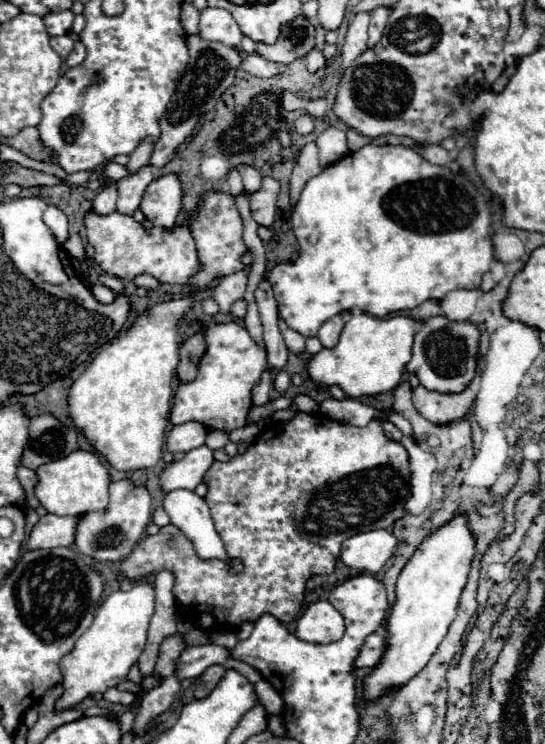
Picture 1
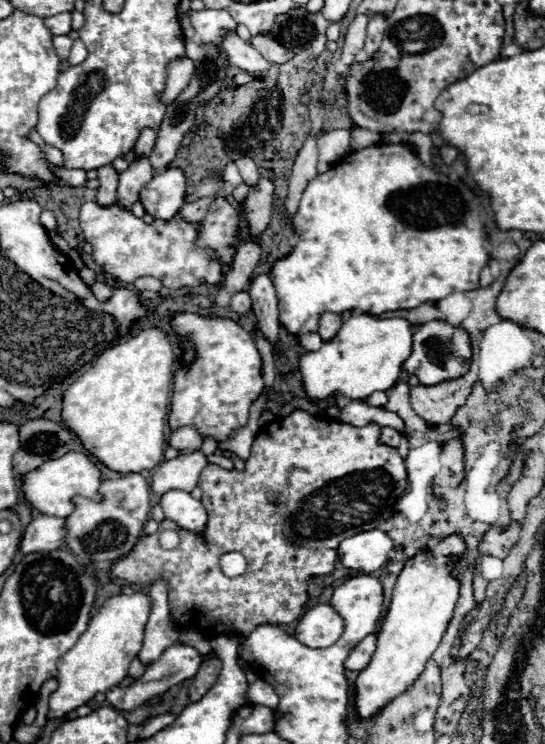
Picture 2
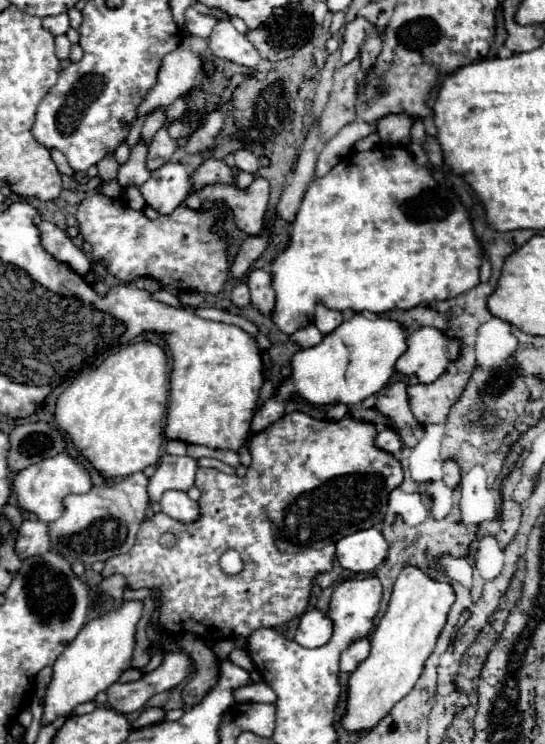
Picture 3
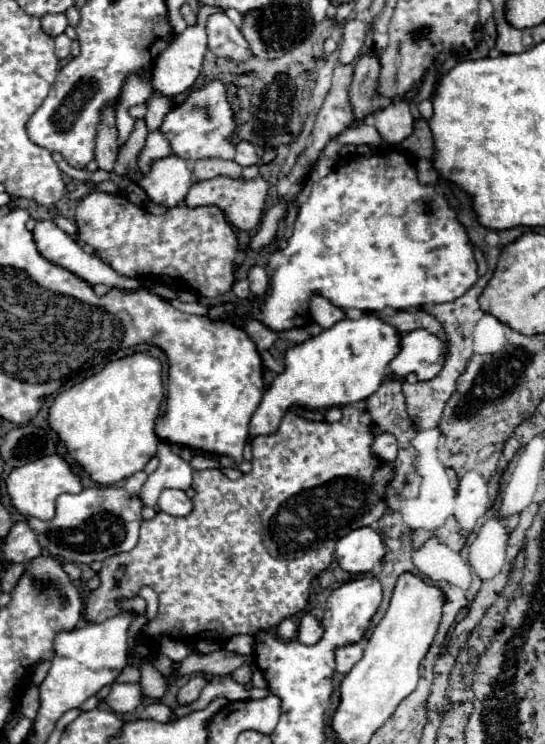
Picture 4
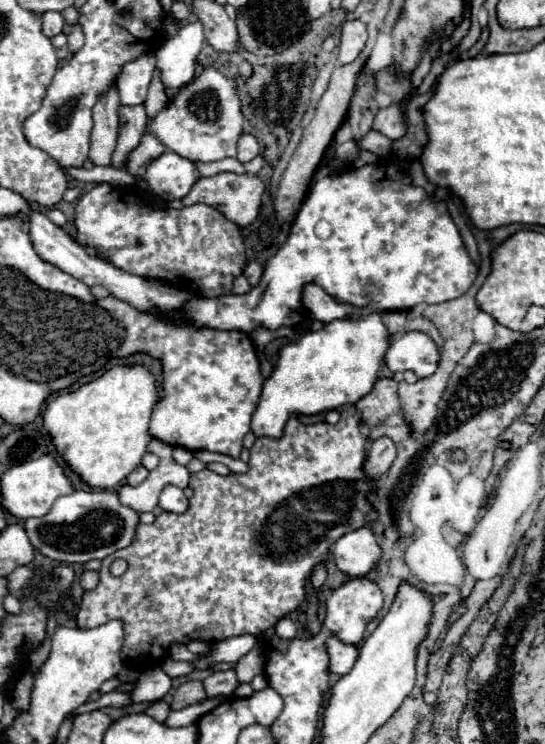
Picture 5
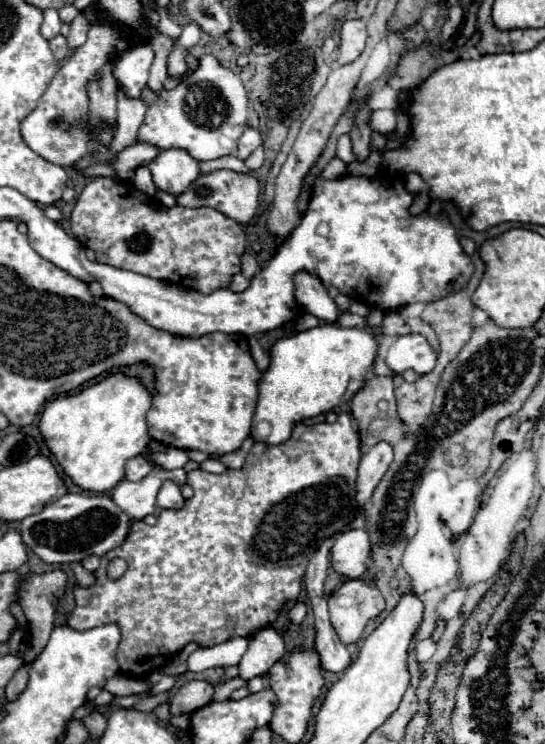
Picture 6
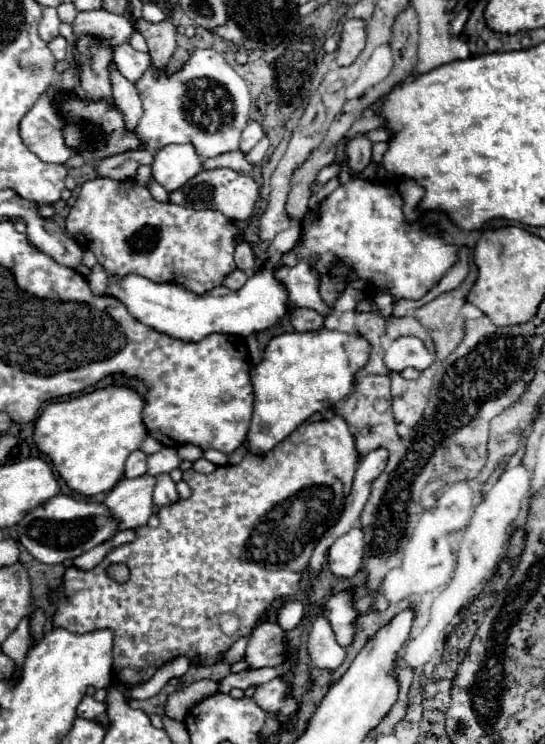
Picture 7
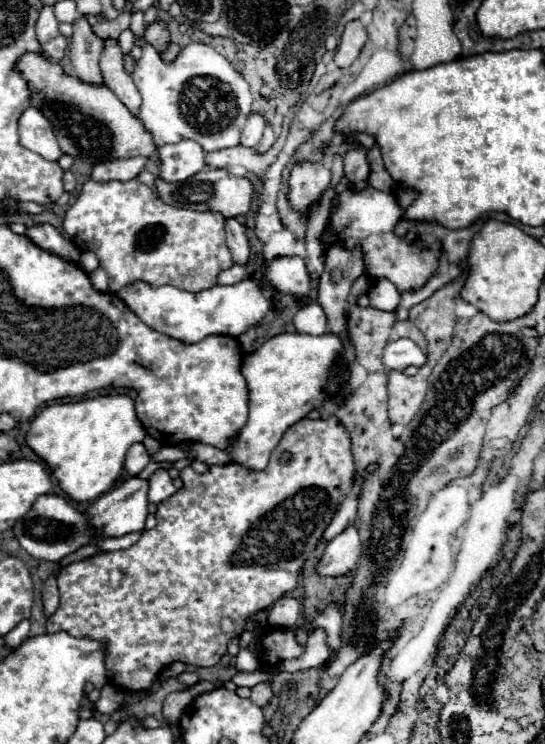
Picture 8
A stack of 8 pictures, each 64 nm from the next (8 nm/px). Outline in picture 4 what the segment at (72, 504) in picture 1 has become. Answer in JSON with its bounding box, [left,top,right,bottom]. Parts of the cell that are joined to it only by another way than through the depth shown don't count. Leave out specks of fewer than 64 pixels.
[6,456,82,520]

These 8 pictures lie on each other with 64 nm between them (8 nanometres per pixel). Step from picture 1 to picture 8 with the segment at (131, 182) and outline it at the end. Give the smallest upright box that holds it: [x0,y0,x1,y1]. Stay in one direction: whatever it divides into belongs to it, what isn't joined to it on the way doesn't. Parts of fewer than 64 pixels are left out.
[100,40,140,114]

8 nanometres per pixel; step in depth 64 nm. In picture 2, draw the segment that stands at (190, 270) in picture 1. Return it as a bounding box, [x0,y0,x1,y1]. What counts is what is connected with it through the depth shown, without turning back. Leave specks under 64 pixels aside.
[80,200,222,290]

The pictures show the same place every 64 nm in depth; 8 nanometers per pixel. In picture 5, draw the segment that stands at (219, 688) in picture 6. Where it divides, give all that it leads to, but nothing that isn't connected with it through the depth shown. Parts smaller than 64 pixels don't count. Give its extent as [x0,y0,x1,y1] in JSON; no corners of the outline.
[164,696,226,728]

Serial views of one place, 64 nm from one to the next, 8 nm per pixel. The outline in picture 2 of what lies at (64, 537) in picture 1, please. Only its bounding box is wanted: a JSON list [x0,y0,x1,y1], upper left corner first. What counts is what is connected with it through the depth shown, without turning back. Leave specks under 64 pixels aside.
[20,516,64,554]

